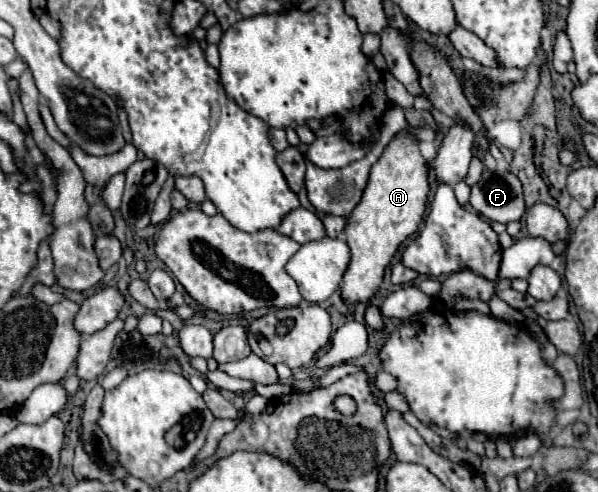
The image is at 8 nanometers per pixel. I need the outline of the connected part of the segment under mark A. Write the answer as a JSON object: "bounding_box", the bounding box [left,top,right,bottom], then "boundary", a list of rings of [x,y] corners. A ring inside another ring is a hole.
{"bounding_box":[339,132,427,304],"boundary":[[[401,132],[389,142],[383,156],[373,164],[361,202],[347,218],[345,240],[351,248],[351,260],[339,288],[345,304],[367,302],[375,296],[397,248],[417,230],[419,222],[423,220],[427,194],[427,162],[419,154],[417,140]]]}

